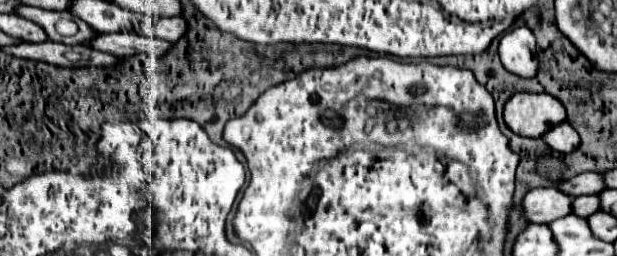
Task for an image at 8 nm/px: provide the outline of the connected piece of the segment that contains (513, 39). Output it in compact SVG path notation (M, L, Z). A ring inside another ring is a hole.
M528 28L508 30L500 40L498 52L508 72L520 78L534 78L538 74L536 38Z

